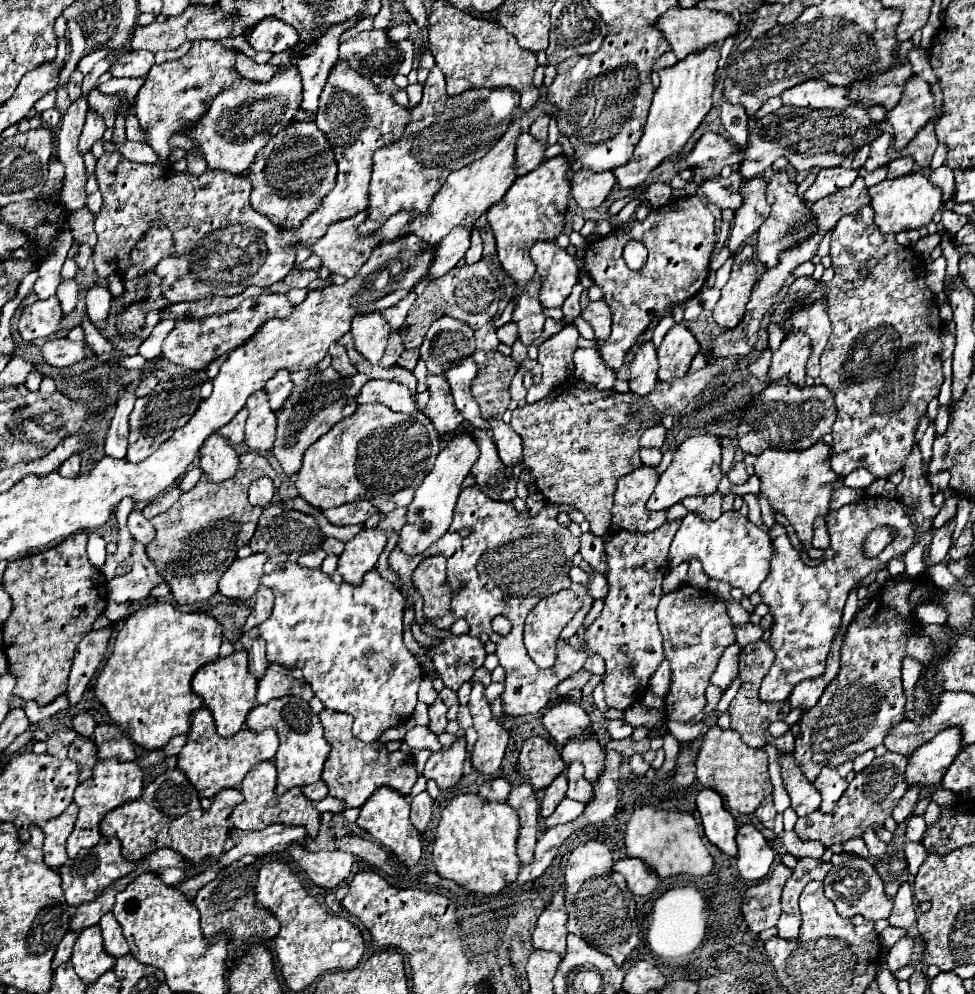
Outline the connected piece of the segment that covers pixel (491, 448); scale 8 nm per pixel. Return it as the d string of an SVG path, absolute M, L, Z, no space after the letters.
M461 424L461 428L469 428L471 432L475 432L475 440L479 444L481 456L475 462L475 466L471 468L471 474L477 478L479 488L493 500L513 500L515 498L515 478L511 474L511 468L505 466L499 456L497 456L497 448L491 440L491 436L487 434L487 430L477 430L471 428L469 424Z

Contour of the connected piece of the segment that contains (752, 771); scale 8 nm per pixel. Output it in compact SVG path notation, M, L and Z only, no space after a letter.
M711 726L703 736L701 736L701 746L697 752L695 768L697 768L697 780L705 786L715 790L729 810L741 812L741 814L753 814L759 804L771 796L773 784L769 780L769 770L767 770L767 752L765 750L753 750L745 746L739 740L739 734L735 730L721 730L719 726Z

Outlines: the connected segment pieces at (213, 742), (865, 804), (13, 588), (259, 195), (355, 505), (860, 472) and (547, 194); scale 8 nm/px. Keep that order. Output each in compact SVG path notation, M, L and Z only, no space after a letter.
M199 708L191 714L191 730L187 734L187 744L177 756L177 766L185 772L185 776L195 786L201 806L209 808L213 802L213 794L217 794L223 788L235 788L241 784L243 776L263 760L271 760L277 752L279 738L273 728L265 728L263 732L251 732L241 730L229 738L223 738L217 734L213 716L207 708Z
M887 752L881 758L875 758L865 770L857 772L855 778L849 782L849 788L843 792L841 800L835 804L833 812L823 814L821 810L811 812L809 816L803 816L795 824L795 834L801 840L819 840L825 846L833 844L845 844L847 840L853 838L863 838L867 828L883 828L883 822L891 816L891 808L895 808L899 796L907 790L905 782L905 766L907 766L907 756L903 754L891 754Z
M81 532L69 536L67 540L59 542L57 546L45 552L11 560L3 576L3 586L13 600L13 610L5 620L1 634L9 670L17 676L15 696L23 700L35 700L39 706L45 706L57 696L65 694L67 676L71 670L71 656L79 640L91 630L91 624L107 606L107 580L97 568L89 564L85 544L87 544L87 534Z
M291 122L267 142L243 176L253 184L251 206L257 212L267 216L283 230L299 228L303 220L311 216L315 208L319 208L325 194L335 186L335 154L315 122Z
M355 500L351 504L343 504L339 508L329 508L325 512L325 518L331 524L345 526L345 524L363 524L373 514L379 514L379 510L371 502L367 502L367 500Z
M857 468L849 476L845 476L845 486L849 486L849 488L867 488L873 480L875 480L875 476L869 470Z
M559 154L543 162L535 172L519 176L515 184L507 190L503 200L495 202L487 210L489 226L497 240L497 254L505 272L519 284L527 284L535 274L535 264L529 256L531 246L537 240L555 240L565 224L567 204L571 196L571 160L565 154Z

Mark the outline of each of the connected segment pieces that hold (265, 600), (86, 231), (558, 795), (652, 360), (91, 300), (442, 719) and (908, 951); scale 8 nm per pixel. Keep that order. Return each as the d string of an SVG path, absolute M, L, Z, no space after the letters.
M259 586L257 590L257 602L245 622L245 630L253 628L253 626L259 626L263 620L267 620L267 616L271 614L271 608L273 608L273 592L265 586Z
M85 206L83 210L79 212L73 212L69 216L69 226L71 226L71 234L73 234L73 240L77 244L83 244L87 242L91 248L95 246L95 230L93 230L93 214L89 212L89 208Z
M559 774L543 792L543 800L541 800L543 818L547 818L557 808L557 804L565 798L565 792L567 792L567 778L565 778L565 774Z
M645 342L631 360L629 388L635 394L649 394L657 386L657 352L653 342Z
M95 284L93 288L87 290L87 296L85 296L85 308L87 308L87 314L91 318L91 322L95 324L95 328L99 332L105 330L107 326L107 316L109 316L109 310L113 296L111 292L107 290L105 284Z
M437 698L437 700L429 706L429 720L431 720L431 724L429 724L429 730L431 730L431 732L439 734L439 732L445 730L445 726L447 726L447 706L443 704L443 700Z
M905 934L901 940L897 940L891 948L889 948L889 952L887 952L887 966L889 966L889 970L891 970L891 974L895 976L895 972L897 970L901 970L903 966L907 966L909 964L909 960L911 960L911 954L913 954L913 946L915 946L915 940L913 940L913 936L909 936L909 934Z

